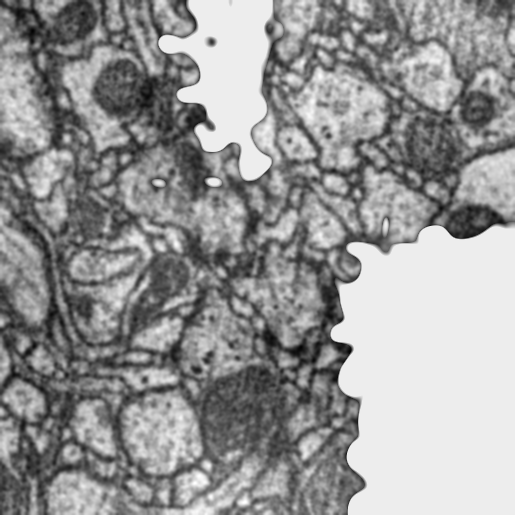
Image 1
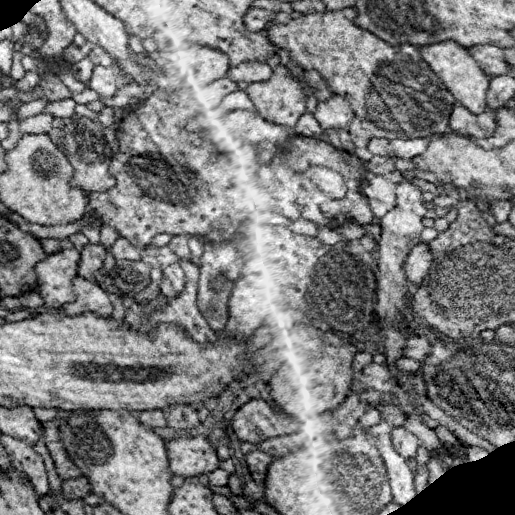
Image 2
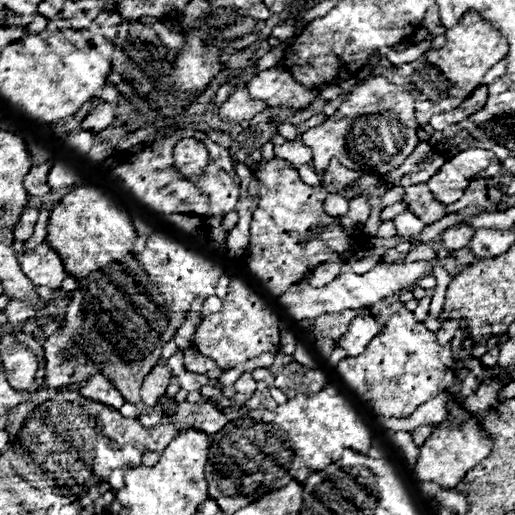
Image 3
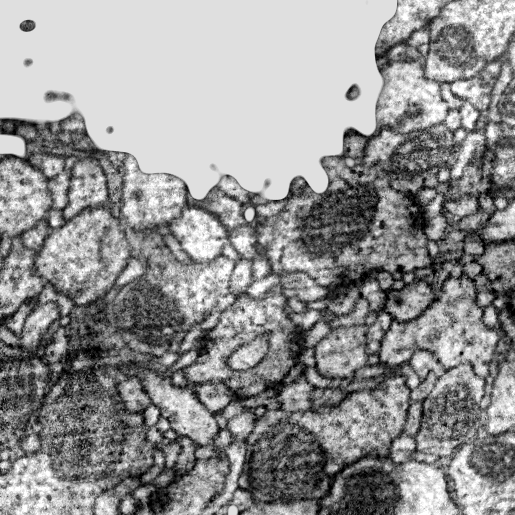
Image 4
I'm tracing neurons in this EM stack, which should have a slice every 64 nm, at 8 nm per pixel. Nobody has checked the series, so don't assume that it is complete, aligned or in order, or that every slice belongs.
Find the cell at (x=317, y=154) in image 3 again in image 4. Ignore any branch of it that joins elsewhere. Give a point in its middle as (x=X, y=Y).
(x=401, y=98)

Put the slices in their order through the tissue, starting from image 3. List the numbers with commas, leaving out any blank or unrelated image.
3, 1, 2, 4

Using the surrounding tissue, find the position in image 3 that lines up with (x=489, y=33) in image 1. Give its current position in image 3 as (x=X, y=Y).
(x=512, y=492)

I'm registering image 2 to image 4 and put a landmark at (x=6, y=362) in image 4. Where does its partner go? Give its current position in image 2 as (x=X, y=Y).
(x=442, y=391)

